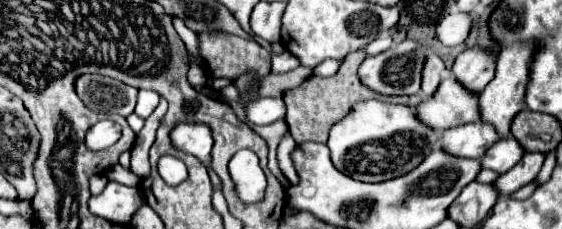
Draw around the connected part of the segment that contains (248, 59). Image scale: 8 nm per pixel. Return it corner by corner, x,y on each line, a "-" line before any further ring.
225,31
197,33
197,39
199,39
199,55
205,61
205,65
210,67
211,77
213,77
209,79
209,85
217,92
232,82
225,78
237,78
243,73
247,73
247,71
255,71
257,75
263,77
263,75
269,75
269,71
271,71
271,55
269,55
269,51
263,49
255,41
247,41
247,39
229,35

